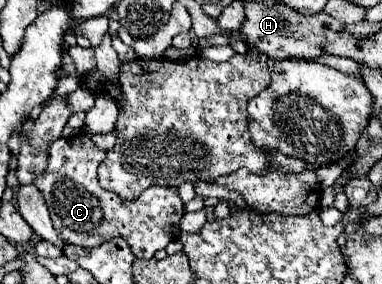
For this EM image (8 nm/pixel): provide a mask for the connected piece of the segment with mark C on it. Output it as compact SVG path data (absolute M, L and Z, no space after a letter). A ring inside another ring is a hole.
M75 134L59 138L49 148L49 166L35 178L35 186L45 198L53 228L67 244L95 248L113 238L123 237L138 259L149 260L157 250L163 250L179 236L185 202L181 200L177 186L151 186L133 202L103 190L97 184L97 166L103 162L105 154L107 152L97 148L89 136Z

